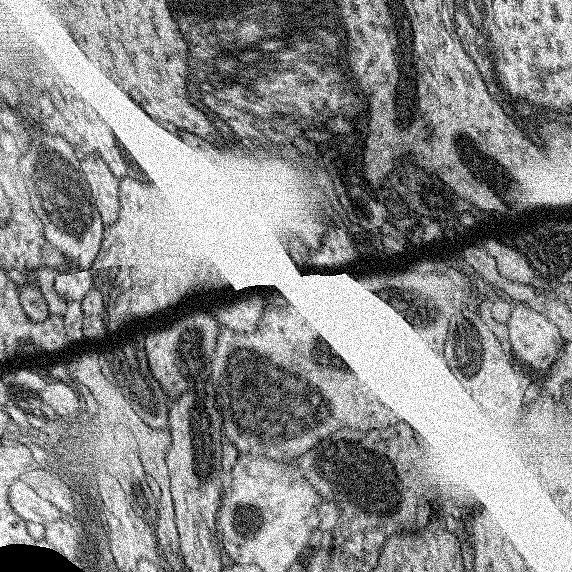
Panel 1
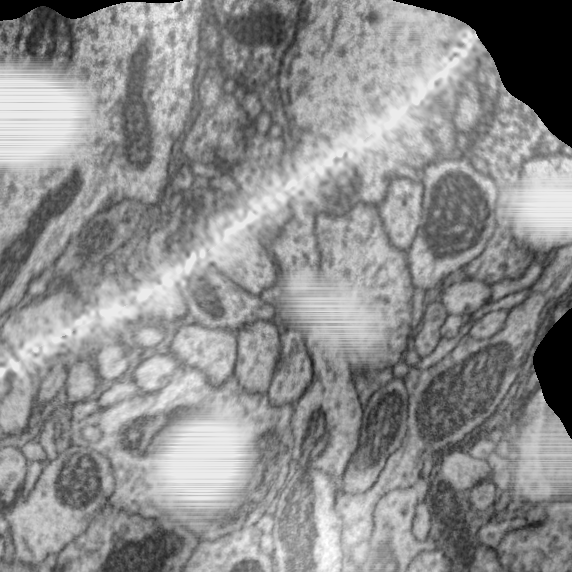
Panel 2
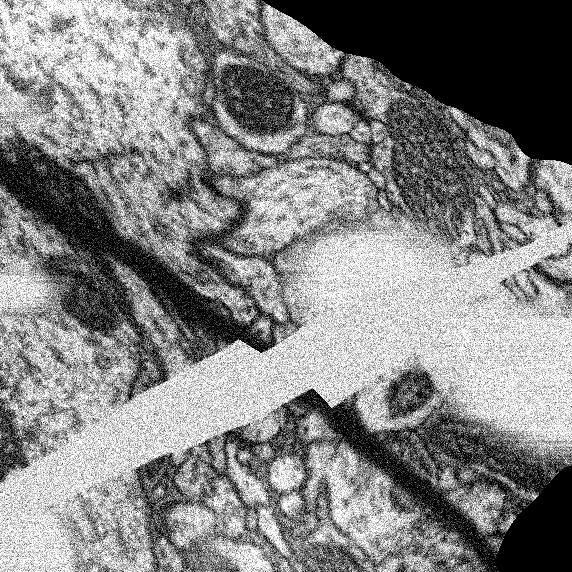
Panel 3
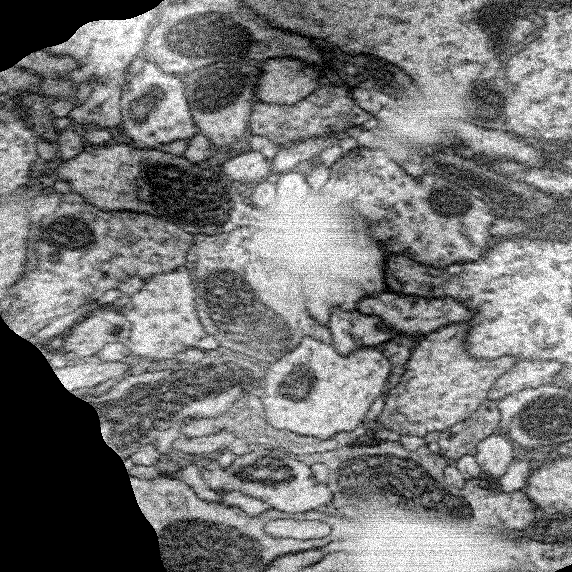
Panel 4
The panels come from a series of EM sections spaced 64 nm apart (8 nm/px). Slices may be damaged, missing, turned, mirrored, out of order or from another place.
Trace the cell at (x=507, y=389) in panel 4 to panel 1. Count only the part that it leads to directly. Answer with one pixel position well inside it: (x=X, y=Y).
(x=105, y=186)

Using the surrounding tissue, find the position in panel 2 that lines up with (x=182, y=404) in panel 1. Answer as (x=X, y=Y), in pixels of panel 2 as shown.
(x=321, y=474)

